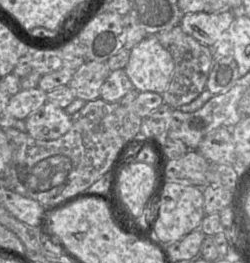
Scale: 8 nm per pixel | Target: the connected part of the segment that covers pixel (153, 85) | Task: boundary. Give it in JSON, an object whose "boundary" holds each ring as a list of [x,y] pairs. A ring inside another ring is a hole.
{"boundary":[[[147,35],[130,50],[124,71],[139,92],[163,94],[171,81],[174,60],[155,35]]]}

